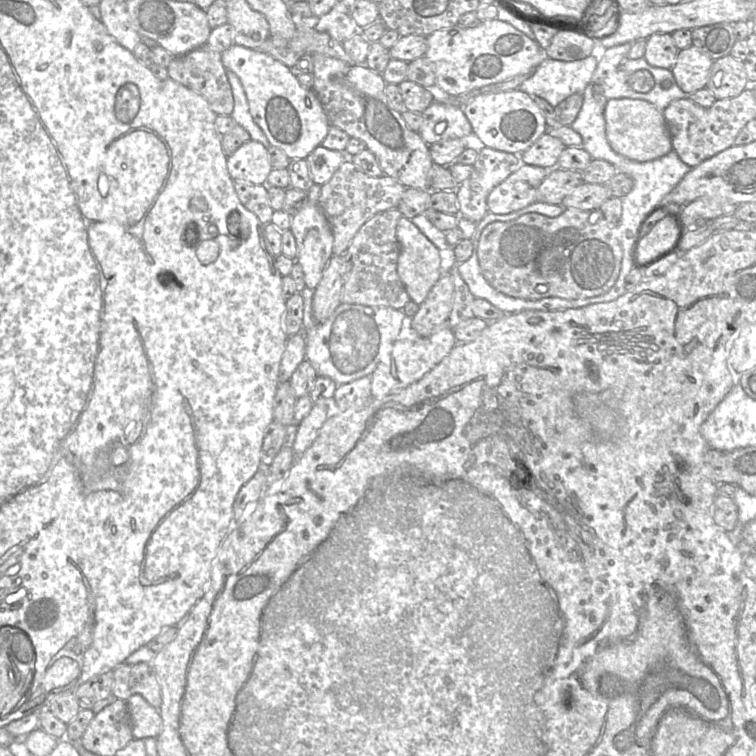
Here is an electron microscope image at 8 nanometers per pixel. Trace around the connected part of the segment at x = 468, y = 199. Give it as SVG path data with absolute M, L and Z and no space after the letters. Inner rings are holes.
M489 147L481 149L472 165L472 174L455 190L459 215L478 223L489 212L486 200L490 191L520 165L520 155Z

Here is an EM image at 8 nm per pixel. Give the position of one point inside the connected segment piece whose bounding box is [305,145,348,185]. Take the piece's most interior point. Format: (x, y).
(322, 162)

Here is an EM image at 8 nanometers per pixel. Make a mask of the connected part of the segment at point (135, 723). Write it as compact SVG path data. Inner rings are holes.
M137 694L132 695L126 704L131 717L133 738L157 738L162 730L159 710Z

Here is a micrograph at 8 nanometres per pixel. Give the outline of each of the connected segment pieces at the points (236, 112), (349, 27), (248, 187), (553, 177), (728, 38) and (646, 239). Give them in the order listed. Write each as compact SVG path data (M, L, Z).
M226 70L226 74L234 97L232 118L250 134L252 140L262 143L266 148L271 146L266 135L250 113L248 100L239 78L231 70Z
M341 1L337 2L328 13L319 17L315 29L318 32L328 33L340 43L360 30L350 9Z
M233 180L235 191L241 203L266 225L271 222L274 210L271 207L267 185L255 185L249 181Z
M552 168L537 190L536 202L561 205L564 197L580 183L580 171Z
M716 23L692 29L692 45L712 60L730 54L736 41L731 23Z
M663 217L641 239L634 248L634 267L640 267L655 259L673 244L677 236L677 226L673 218Z

